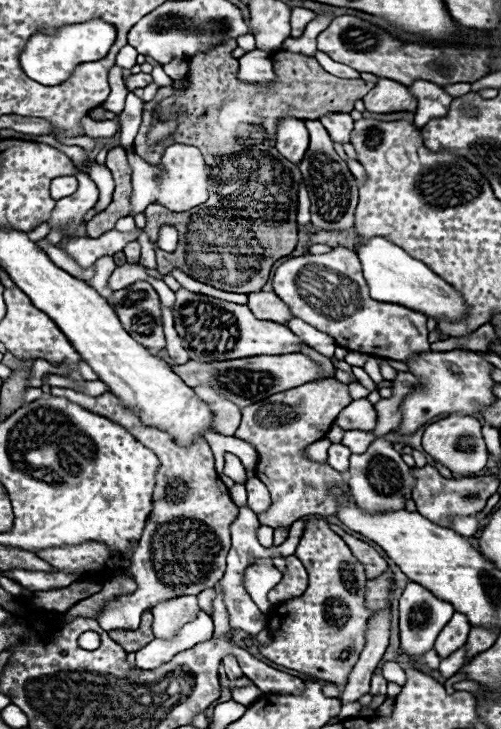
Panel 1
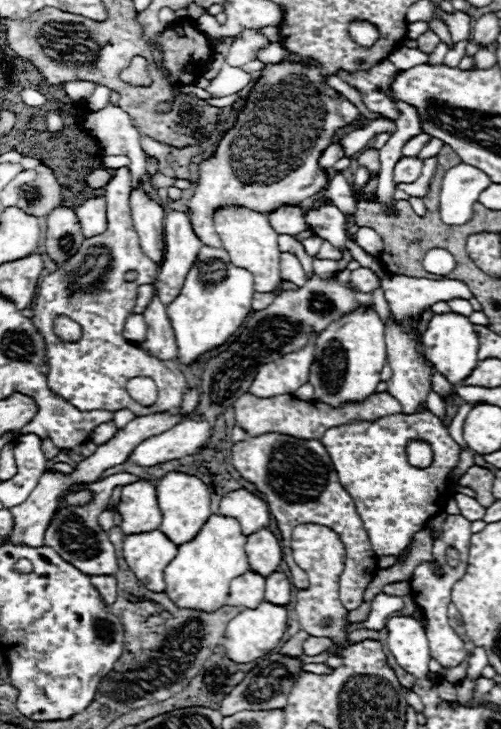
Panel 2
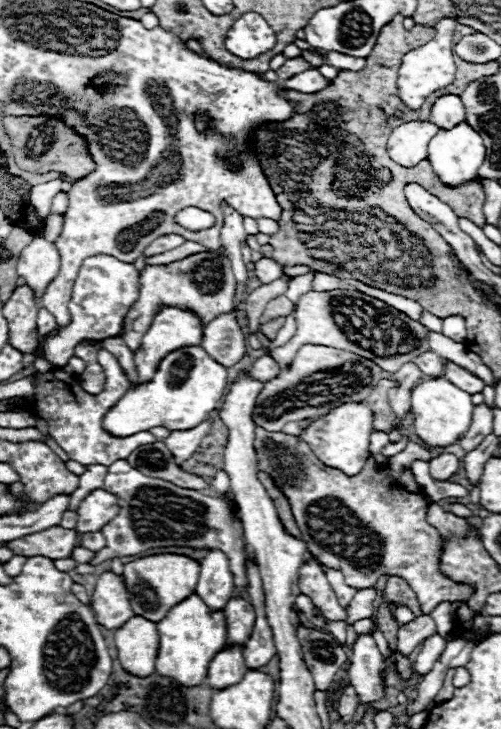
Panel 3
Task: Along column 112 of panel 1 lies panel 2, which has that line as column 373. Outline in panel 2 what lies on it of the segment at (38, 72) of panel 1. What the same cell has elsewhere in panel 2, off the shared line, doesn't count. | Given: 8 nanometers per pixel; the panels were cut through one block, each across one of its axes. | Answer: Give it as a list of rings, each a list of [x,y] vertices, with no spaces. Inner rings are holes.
[[[352,22],[350,36],[362,46],[372,46],[378,40],[378,30],[370,22]]]

